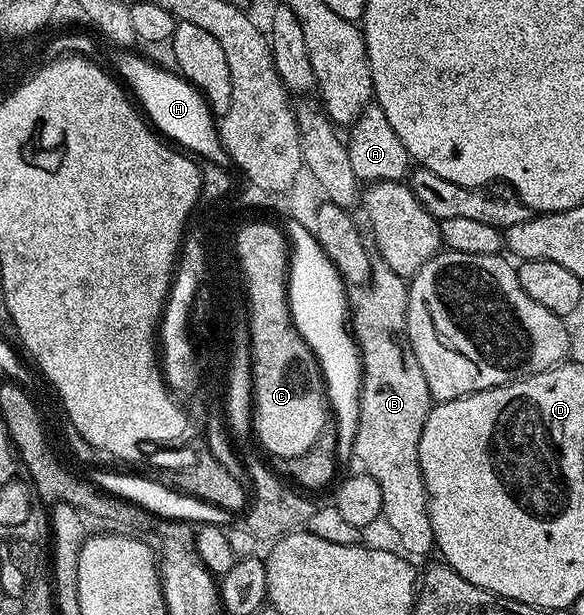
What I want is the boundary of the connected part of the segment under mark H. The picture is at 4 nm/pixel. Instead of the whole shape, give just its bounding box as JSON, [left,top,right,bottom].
[111,48,232,168]

